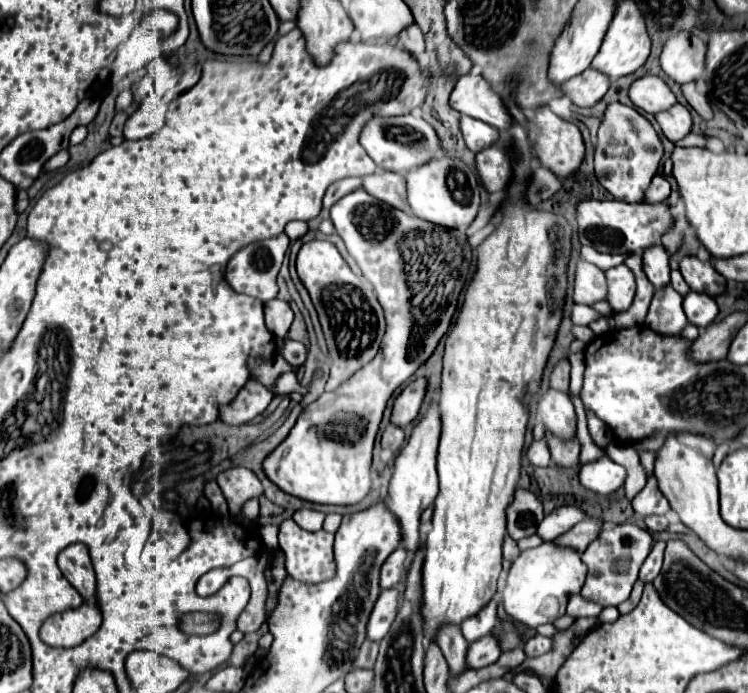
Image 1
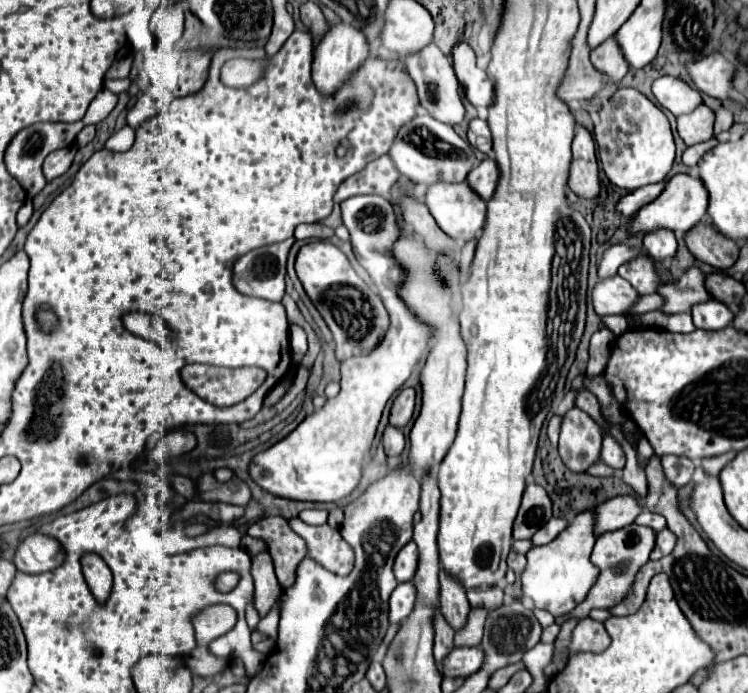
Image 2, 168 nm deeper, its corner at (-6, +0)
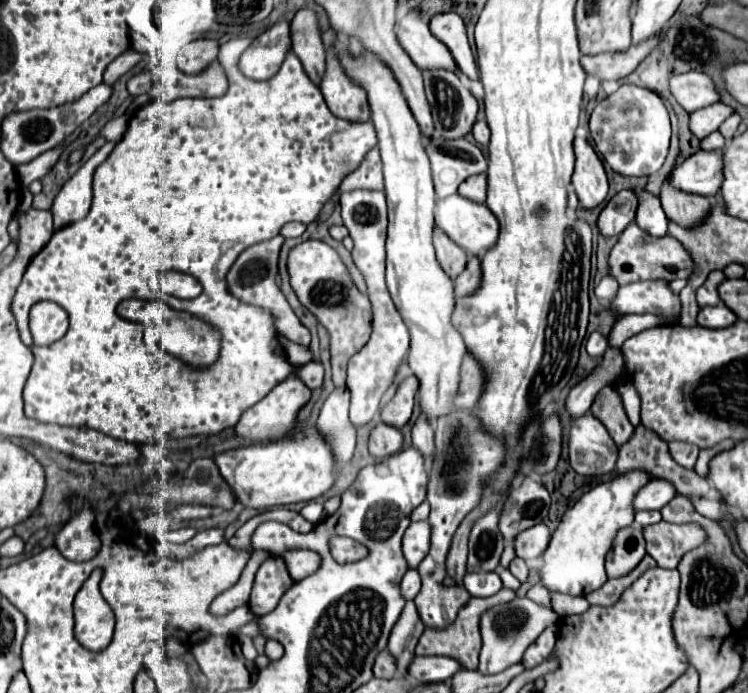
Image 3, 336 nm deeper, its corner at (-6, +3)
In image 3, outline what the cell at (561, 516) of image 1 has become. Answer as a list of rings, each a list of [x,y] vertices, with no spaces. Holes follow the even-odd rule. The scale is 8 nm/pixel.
[[[537,524],[525,532],[521,532],[517,538],[515,538],[515,552],[519,558],[523,560],[533,560],[537,556],[541,556],[549,544],[549,528],[547,524]]]

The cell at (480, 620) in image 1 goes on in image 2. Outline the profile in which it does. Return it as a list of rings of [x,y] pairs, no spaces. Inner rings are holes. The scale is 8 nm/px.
[[[499,585],[493,587],[475,587],[467,591],[467,599],[471,607],[487,607],[495,609],[503,603],[503,589]]]

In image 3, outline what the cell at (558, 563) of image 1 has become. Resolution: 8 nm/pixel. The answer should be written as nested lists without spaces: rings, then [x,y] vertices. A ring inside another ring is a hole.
[[[635,470],[623,476],[617,476],[611,482],[603,482],[583,494],[573,508],[569,508],[553,532],[549,548],[543,554],[543,566],[539,570],[541,584],[549,592],[569,594],[569,596],[587,596],[589,592],[597,590],[607,582],[605,576],[605,554],[611,548],[611,542],[619,528],[633,524],[633,510],[631,500],[641,486],[649,482],[649,474]]]

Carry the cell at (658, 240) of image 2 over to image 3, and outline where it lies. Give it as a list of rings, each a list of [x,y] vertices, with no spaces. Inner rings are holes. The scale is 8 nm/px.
[[[637,192],[639,196],[639,208],[637,208],[637,226],[647,232],[649,236],[655,236],[655,238],[663,238],[667,236],[667,226],[669,226],[669,220],[661,208],[661,202],[659,198],[647,194],[647,192]]]

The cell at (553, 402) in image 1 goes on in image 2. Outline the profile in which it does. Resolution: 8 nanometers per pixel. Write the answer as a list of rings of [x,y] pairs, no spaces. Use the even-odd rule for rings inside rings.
[[[573,407],[565,413],[559,437],[559,455],[571,471],[583,473],[595,465],[599,461],[601,441],[601,427],[585,411]]]

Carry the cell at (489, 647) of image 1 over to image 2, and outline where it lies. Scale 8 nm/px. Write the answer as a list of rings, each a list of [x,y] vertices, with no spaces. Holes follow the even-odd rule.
[[[457,647],[453,649],[439,667],[443,677],[469,677],[483,665],[483,651],[479,647]]]

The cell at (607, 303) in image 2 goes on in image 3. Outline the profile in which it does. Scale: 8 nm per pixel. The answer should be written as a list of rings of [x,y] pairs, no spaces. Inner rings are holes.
[[[665,280],[655,282],[631,282],[619,286],[615,298],[611,300],[611,312],[613,314],[663,314],[671,318],[681,310],[679,296],[675,296]]]

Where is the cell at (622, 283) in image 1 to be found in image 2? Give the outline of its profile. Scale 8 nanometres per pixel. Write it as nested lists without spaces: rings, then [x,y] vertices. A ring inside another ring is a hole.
[[[637,255],[635,259],[623,263],[619,267],[619,275],[623,279],[627,279],[641,295],[647,295],[647,293],[655,293],[665,281],[657,275],[657,269],[655,269],[655,259],[649,257],[649,255]]]

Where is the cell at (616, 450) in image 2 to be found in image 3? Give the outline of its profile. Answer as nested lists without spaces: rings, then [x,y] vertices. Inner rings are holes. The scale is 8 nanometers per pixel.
[[[605,386],[597,394],[597,398],[591,406],[591,412],[597,412],[597,418],[603,422],[603,426],[613,436],[613,442],[617,446],[625,444],[633,436],[635,428],[631,426],[631,422],[625,416],[625,410],[621,406],[621,400],[619,400],[615,386]]]

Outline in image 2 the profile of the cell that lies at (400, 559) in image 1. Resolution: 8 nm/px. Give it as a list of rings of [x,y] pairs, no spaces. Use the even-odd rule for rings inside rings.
[[[409,541],[397,555],[395,559],[395,577],[399,583],[403,581],[411,581],[415,577],[415,571],[417,571],[417,559],[419,559],[419,553],[417,553],[417,545],[415,541]]]

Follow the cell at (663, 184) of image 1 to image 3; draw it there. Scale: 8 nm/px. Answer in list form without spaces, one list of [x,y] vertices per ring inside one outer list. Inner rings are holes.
[[[621,190],[619,194],[615,194],[599,214],[599,220],[597,220],[599,232],[605,236],[621,234],[635,220],[637,206],[639,206],[639,200],[633,190]]]

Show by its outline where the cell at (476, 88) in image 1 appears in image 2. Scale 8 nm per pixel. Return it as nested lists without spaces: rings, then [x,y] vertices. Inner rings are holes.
[[[457,43],[451,49],[455,75],[467,95],[467,99],[475,107],[489,107],[493,103],[493,83],[483,69],[475,65],[475,53],[467,43]]]

